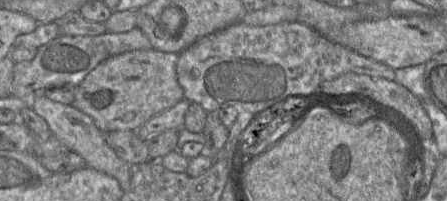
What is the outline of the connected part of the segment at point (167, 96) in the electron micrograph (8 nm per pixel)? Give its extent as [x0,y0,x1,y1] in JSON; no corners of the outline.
[72,48,184,133]

